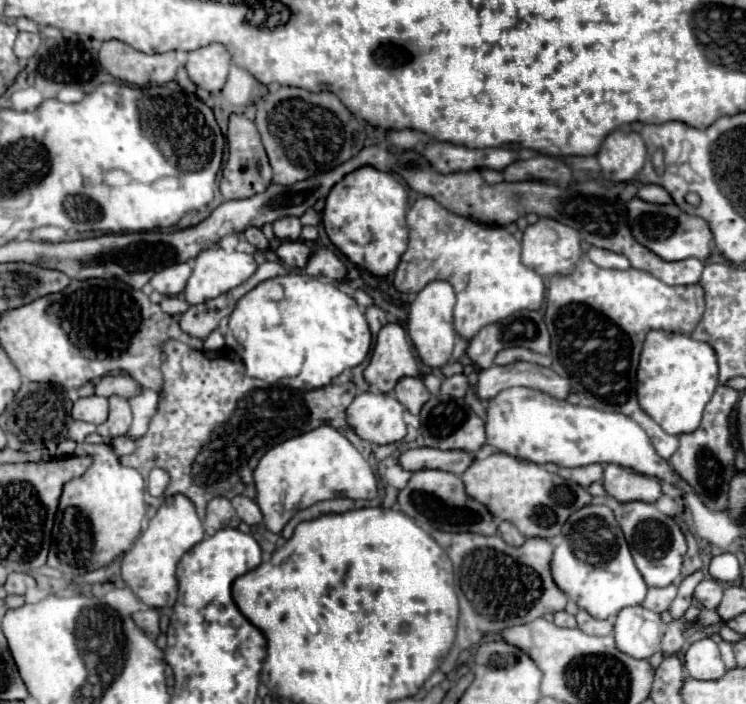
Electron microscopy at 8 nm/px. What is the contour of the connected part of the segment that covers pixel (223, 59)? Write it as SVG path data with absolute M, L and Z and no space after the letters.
M208 44L188 52L186 72L190 80L208 92L218 92L226 84L232 66L232 56L224 44Z

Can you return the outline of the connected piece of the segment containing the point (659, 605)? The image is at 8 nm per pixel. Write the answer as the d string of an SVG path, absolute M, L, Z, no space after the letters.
M670 584L666 588L650 588L646 600L642 602L642 606L648 608L648 610L654 610L654 612L664 612L664 610L670 608L676 594L678 594L676 584Z

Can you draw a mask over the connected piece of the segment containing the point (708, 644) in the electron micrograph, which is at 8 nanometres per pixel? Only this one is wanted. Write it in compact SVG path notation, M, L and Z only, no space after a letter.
M712 638L694 642L688 648L684 662L686 662L688 676L694 680L718 680L726 674L718 644Z

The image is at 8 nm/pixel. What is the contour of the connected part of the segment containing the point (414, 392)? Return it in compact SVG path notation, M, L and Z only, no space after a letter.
M406 378L398 382L398 388L394 388L394 398L412 414L420 414L422 404L430 398L430 392L420 378Z

